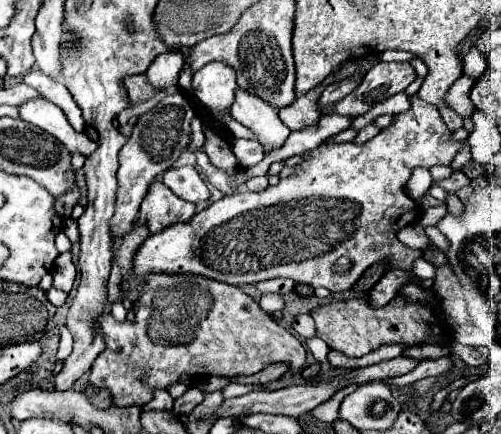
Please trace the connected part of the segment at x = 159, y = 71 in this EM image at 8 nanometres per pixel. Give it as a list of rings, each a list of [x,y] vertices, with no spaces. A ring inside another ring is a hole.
[[[171,49],[171,51],[155,57],[155,61],[149,65],[145,75],[151,81],[151,85],[155,85],[157,89],[167,89],[177,83],[183,63],[185,63],[183,53],[177,49]]]

